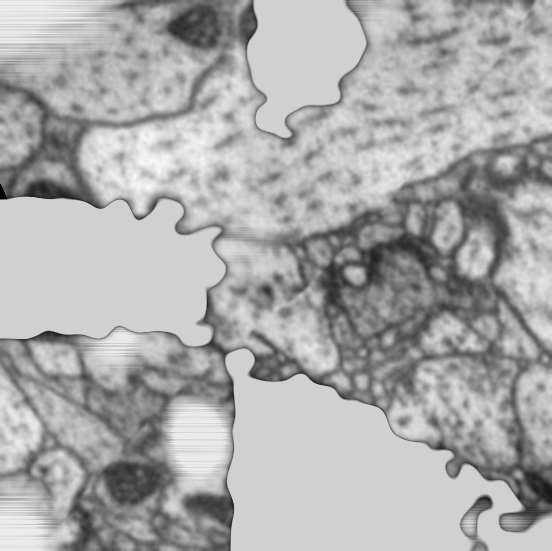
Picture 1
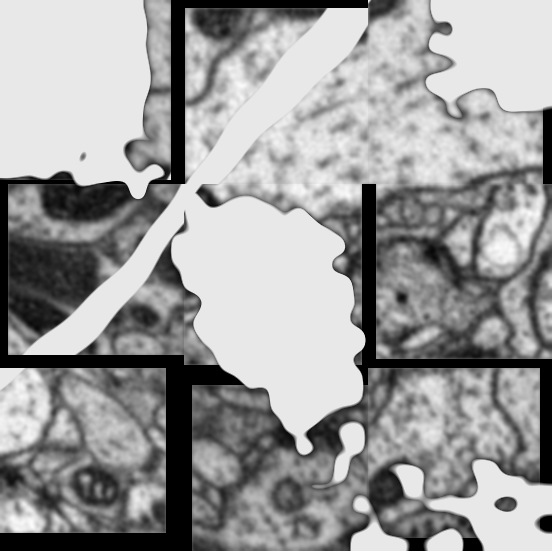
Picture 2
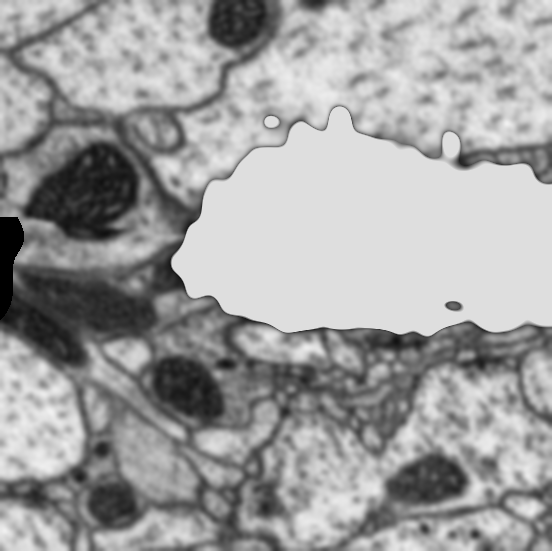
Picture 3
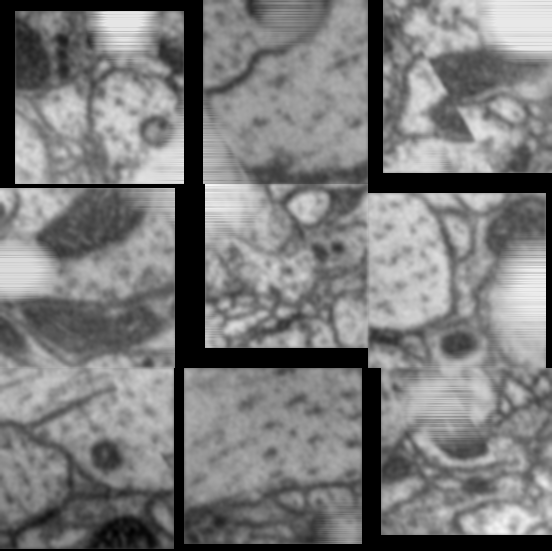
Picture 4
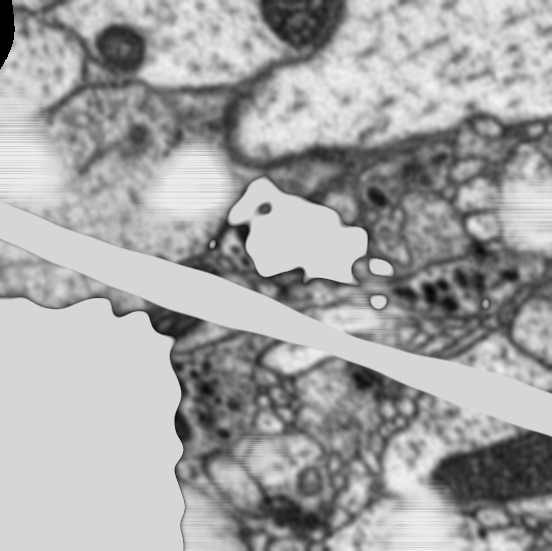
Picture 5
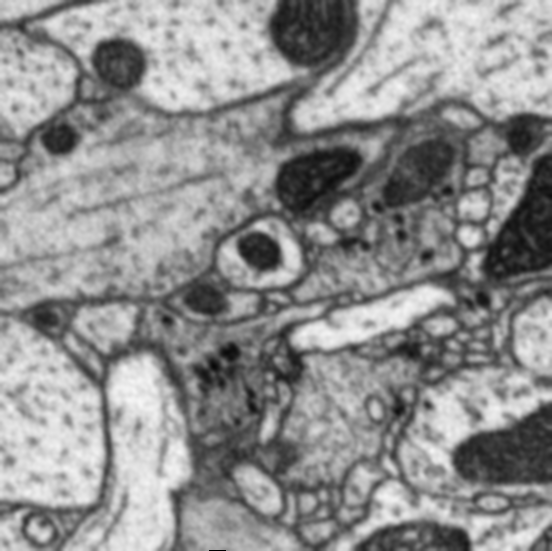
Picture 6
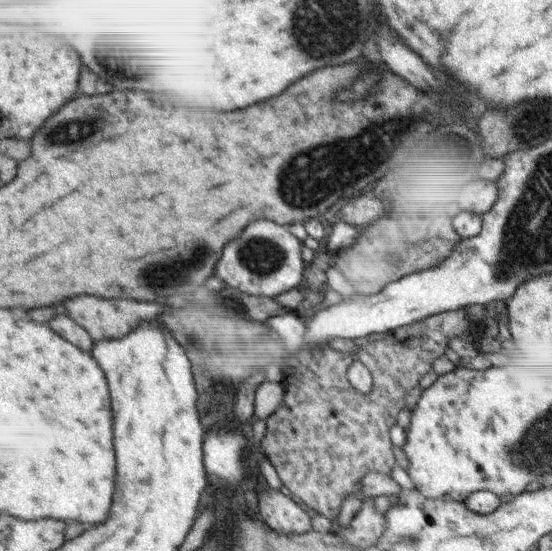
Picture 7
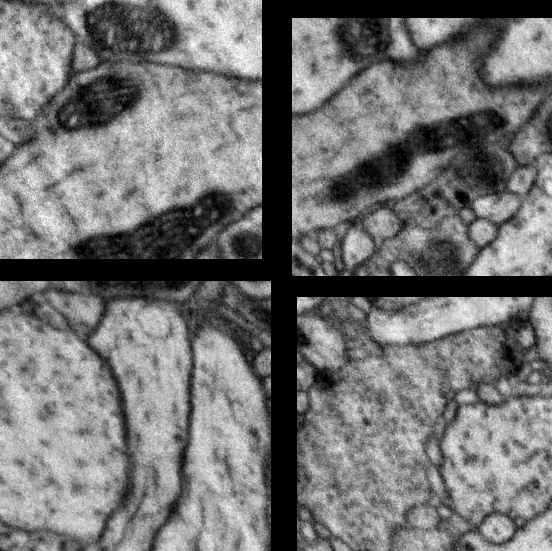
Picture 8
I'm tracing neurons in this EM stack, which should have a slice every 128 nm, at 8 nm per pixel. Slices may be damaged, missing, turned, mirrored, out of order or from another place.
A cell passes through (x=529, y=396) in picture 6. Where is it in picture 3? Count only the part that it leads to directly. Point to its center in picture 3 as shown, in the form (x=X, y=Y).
(x=471, y=440)

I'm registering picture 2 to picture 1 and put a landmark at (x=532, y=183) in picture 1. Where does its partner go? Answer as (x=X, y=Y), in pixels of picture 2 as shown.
(x=547, y=205)

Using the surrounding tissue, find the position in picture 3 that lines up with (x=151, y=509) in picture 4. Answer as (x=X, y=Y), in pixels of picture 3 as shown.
(x=136, y=126)

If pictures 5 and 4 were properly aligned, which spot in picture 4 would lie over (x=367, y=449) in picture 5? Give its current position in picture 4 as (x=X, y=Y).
(x=397, y=75)

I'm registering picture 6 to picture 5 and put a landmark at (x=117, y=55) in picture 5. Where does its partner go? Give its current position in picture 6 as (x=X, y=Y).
(x=108, y=79)

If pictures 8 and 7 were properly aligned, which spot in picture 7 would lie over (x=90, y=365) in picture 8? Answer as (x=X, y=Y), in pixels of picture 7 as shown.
(x=95, y=360)

